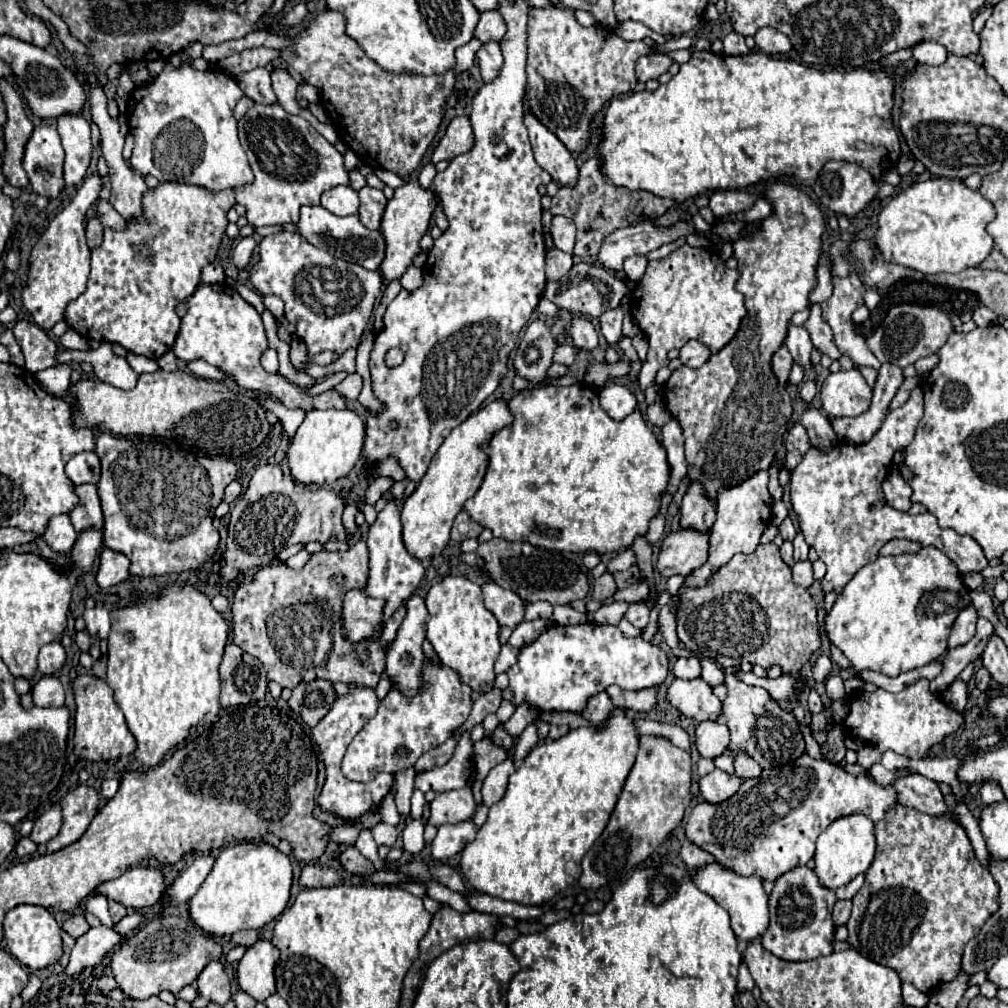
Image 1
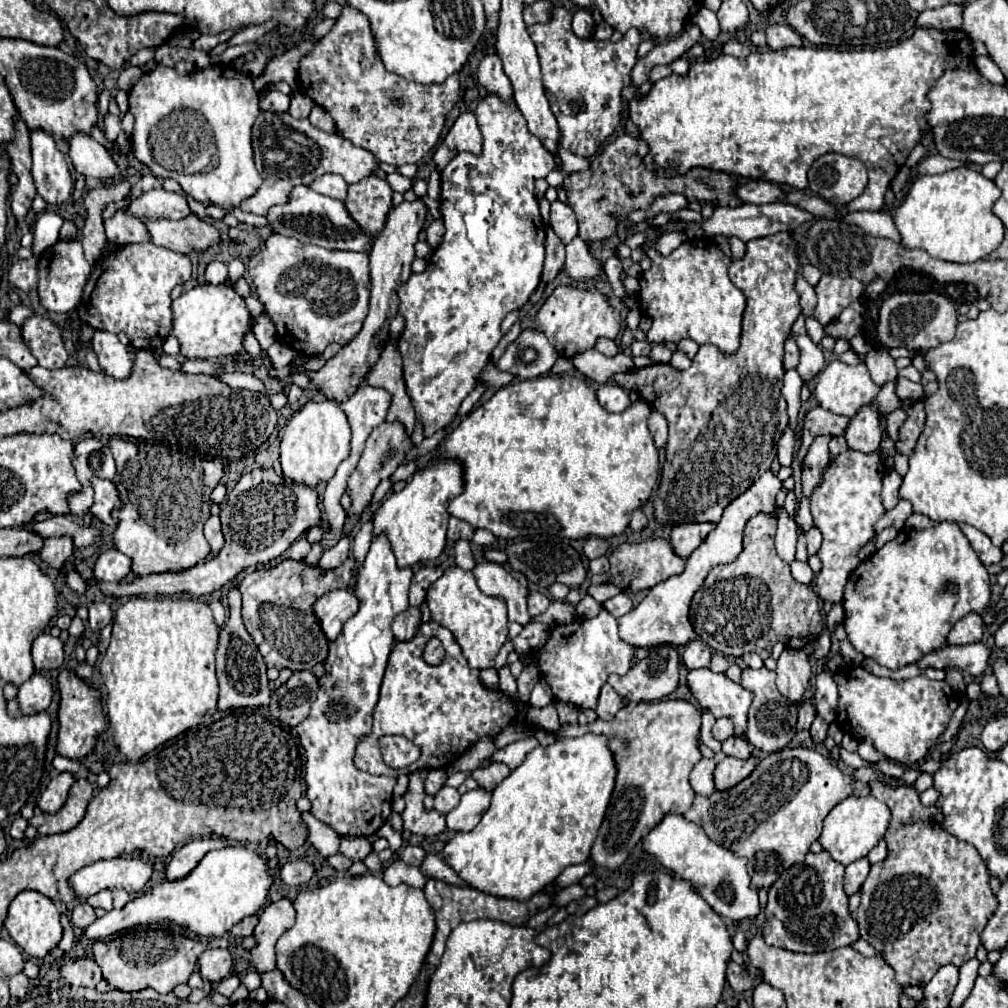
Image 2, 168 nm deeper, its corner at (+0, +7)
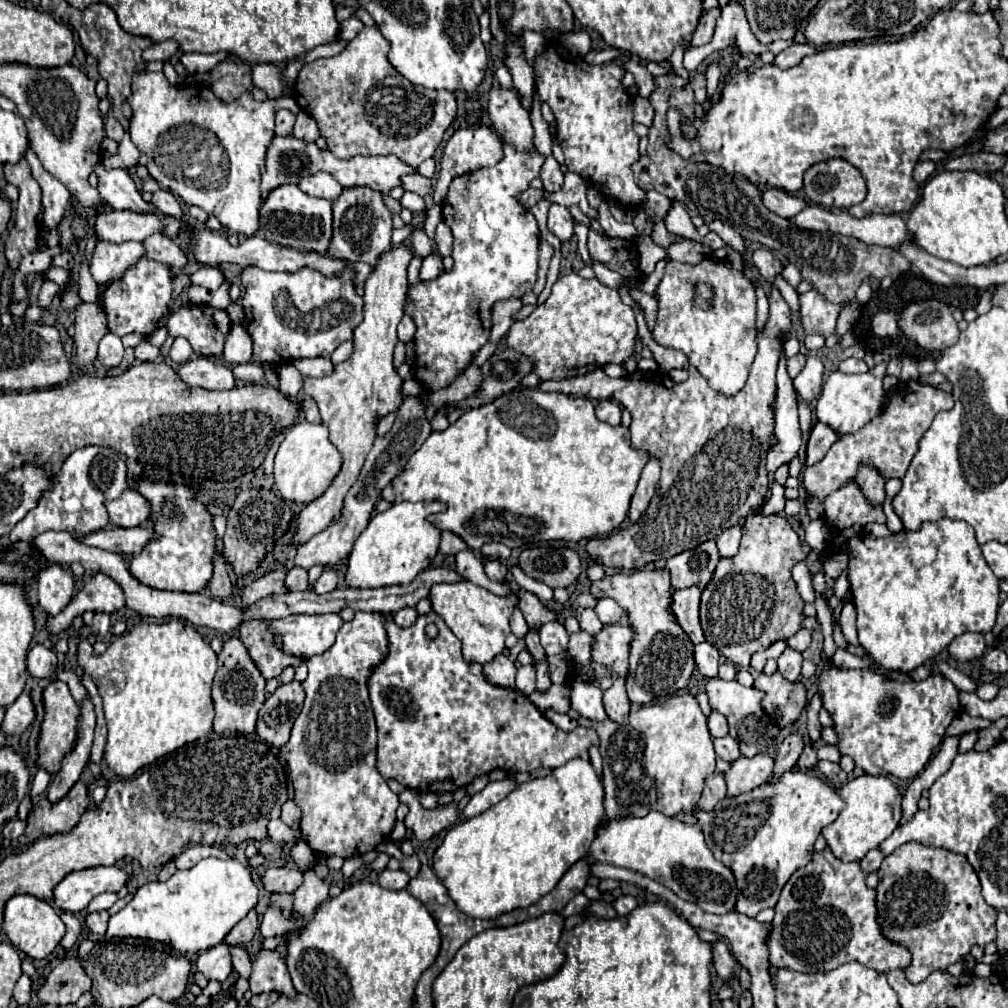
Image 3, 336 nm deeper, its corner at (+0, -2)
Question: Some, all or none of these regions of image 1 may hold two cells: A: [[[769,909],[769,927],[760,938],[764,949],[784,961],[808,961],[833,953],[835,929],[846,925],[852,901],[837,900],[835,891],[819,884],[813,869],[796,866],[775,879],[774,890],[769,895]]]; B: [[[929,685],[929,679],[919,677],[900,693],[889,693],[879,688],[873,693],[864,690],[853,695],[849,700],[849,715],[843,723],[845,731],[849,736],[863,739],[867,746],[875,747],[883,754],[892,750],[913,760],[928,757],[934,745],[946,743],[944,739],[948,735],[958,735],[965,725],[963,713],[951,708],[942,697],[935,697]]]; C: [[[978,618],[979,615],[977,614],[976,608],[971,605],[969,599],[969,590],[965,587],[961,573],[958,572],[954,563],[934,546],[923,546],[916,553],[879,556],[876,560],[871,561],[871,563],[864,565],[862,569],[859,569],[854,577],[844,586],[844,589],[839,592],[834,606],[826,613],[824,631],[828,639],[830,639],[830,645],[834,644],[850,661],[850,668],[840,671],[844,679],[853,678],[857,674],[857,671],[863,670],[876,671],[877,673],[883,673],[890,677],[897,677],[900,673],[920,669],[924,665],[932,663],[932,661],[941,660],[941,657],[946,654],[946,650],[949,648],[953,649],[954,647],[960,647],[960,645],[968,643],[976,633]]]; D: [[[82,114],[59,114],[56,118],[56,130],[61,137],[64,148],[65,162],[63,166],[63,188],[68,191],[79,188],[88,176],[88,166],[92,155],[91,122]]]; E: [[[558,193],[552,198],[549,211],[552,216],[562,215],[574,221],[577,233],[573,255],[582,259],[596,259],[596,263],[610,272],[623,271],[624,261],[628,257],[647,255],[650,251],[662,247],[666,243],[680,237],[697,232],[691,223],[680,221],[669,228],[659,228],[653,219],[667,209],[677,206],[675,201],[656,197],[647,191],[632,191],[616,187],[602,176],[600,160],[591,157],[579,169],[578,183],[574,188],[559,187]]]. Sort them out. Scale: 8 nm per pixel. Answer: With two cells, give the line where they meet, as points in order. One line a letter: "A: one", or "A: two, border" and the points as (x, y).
A: two, border (837, 900), (833, 904), (830, 913), (830, 920), (835, 928)
B: one
C: two, border (970, 605), (967, 605), (955, 617), (946, 641), (949, 647)
D: one
E: two, border (652, 221), (641, 220), (635, 224), (615, 228), (603, 239), (594, 255), (595, 257)

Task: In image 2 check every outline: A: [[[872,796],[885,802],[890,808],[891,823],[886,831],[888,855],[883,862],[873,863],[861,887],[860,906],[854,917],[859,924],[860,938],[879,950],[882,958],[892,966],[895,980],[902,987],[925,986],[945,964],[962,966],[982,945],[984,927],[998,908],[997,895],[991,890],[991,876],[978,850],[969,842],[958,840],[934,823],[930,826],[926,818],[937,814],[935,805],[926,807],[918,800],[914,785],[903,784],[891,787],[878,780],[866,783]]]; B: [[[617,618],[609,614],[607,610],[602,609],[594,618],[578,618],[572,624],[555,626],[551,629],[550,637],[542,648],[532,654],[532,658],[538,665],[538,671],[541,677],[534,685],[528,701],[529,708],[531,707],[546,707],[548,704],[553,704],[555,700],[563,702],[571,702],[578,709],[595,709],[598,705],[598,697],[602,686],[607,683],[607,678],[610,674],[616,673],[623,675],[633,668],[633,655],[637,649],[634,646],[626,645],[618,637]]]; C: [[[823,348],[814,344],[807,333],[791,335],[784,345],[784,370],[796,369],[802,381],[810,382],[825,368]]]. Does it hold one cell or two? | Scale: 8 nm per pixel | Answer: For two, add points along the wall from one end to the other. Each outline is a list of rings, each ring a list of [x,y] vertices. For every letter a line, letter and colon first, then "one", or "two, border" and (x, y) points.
A: one
B: two, border (541, 677), (550, 686), (554, 700)
C: two, border (790, 337), (799, 350), (796, 368)

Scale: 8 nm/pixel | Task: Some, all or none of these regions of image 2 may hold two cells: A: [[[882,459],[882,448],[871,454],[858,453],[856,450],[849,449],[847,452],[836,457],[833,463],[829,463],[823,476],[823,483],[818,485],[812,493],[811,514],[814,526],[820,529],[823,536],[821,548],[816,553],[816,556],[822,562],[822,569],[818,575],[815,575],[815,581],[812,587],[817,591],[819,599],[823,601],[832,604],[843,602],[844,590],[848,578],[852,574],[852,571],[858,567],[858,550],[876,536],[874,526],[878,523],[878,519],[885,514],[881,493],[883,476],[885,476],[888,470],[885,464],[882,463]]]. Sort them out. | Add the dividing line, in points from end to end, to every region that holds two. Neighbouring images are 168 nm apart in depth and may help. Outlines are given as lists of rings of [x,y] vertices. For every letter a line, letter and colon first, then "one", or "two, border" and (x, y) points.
A: one

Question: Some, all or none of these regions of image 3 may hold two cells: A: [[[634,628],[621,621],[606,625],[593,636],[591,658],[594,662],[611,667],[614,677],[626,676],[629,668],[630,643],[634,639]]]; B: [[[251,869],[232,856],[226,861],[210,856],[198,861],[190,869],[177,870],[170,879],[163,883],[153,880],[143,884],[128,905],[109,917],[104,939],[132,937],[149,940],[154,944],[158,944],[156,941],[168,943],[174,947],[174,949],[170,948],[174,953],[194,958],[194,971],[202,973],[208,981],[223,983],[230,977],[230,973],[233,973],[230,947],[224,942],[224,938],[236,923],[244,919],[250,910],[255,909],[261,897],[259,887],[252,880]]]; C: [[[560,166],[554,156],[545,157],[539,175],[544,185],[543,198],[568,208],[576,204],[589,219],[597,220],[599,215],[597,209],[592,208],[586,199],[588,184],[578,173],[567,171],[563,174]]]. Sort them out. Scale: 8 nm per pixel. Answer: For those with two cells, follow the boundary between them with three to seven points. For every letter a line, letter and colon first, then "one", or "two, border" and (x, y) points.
A: one
B: two, border (223, 942), (207, 948), (193, 957)
C: two, border (565, 174), (564, 181), (558, 190), (555, 192), (543, 190)

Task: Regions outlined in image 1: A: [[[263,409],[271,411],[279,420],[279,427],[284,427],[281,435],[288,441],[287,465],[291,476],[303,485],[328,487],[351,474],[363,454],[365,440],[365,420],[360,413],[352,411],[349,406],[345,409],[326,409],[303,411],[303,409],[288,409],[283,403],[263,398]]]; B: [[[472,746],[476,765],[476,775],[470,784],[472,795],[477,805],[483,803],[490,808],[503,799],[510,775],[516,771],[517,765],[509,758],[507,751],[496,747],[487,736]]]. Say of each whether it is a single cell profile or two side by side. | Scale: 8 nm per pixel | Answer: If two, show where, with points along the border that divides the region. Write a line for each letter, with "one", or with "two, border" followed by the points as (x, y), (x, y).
A: two, border (307, 412), (297, 426), (290, 444)
B: two, border (509, 758), (499, 762), (483, 779), (480, 794), (483, 802)

